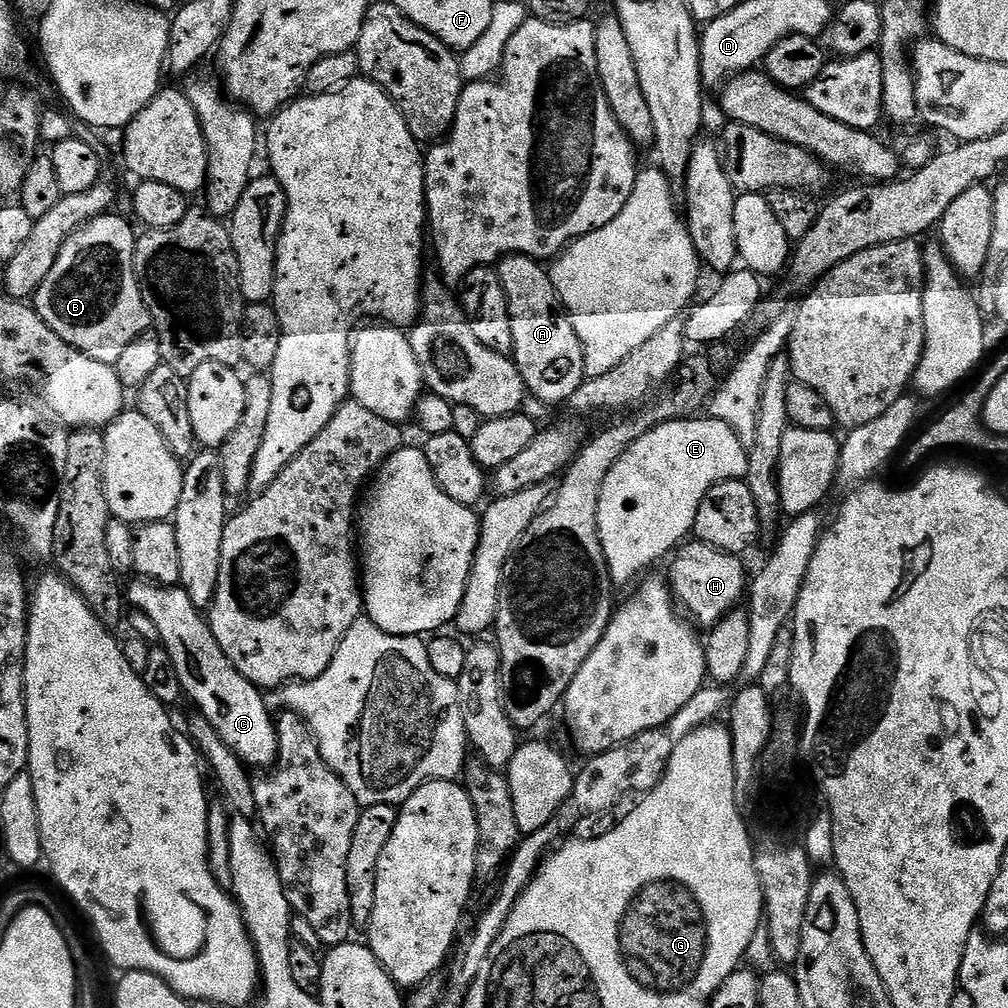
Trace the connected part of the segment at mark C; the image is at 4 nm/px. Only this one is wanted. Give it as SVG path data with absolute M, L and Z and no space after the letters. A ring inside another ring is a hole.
M143 578L133 579L133 584L126 588L126 600L129 605L135 611L146 614L146 618L150 618L154 622L155 628L158 630L160 635L160 644L170 654L170 658L174 658L174 670L178 670L178 678L180 679L180 686L185 697L188 696L196 703L195 711L199 715L206 718L206 722L210 722L210 726L214 726L214 730L218 730L218 738L222 738L222 742L226 742L226 746L230 746L230 750L234 750L234 754L241 762L244 763L249 769L255 770L255 768L264 768L260 770L268 770L275 765L276 755L278 754L278 738L276 737L276 720L274 719L273 713L270 711L268 701L265 693L261 689L257 688L256 685L251 684L248 679L235 666L230 662L230 658L226 658L226 654L222 654L222 646L218 646L218 638L214 638L212 633L212 627L208 625L205 613L201 609L194 606L194 602L190 602L190 594L186 594L186 590L179 586L165 586L163 584L154 584L150 580Z

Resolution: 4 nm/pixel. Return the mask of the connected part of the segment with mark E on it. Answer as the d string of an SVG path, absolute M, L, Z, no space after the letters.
M704 418L660 424L638 438L638 442L634 442L634 446L630 446L618 462L614 462L614 470L606 474L606 482L602 482L602 494L598 498L598 534L613 585L639 581L651 564L658 563L672 547L671 552L685 539L684 535L692 532L698 506L702 506L702 498L706 498L710 489L727 480L746 476L749 449L742 446L736 431L726 426L726 422L700 419Z

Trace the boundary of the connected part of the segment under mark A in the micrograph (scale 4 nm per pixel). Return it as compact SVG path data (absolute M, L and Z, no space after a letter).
M506 256L499 261L498 271L502 290L506 290L510 330L514 330L510 355L522 374L525 389L542 402L563 405L586 379L584 347L554 290L549 269L531 256Z

